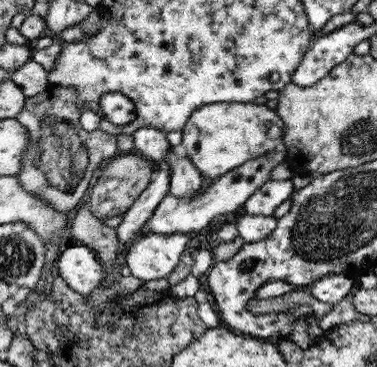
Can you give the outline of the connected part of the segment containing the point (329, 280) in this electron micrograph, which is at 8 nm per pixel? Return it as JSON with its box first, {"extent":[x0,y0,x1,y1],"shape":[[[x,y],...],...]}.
{"extent":[307,274,356,305],"shape":[[[328,274],[307,286],[307,292],[311,293],[319,302],[334,305],[351,292],[356,280],[356,277],[347,274]]]}

